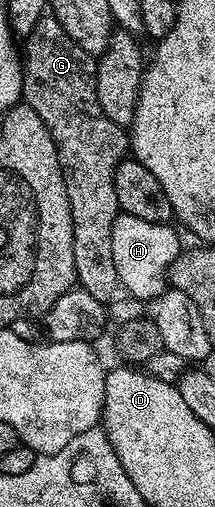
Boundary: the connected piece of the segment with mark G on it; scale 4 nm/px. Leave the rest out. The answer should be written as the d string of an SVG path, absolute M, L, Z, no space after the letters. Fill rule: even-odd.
M40 16L31 33L25 37L25 44L27 49L24 47L21 52L22 99L33 110L37 110L41 122L45 122L51 131L55 148L59 151L59 165L69 198L69 214L73 218L75 278L78 287L93 294L97 302L107 306L114 298L115 291L121 288L117 265L113 262L113 222L121 215L115 175L119 163L128 159L129 136L124 128L116 124L111 130L113 136L105 134L105 110L97 110L97 98L93 98L93 90L97 90L96 57L90 56L85 50L77 50L77 42L69 42L69 34L65 34L61 22L57 22L55 16ZM85 122L89 128L81 128ZM69 130L75 130L75 134L69 134ZM77 130L93 130L93 134L77 134Z

